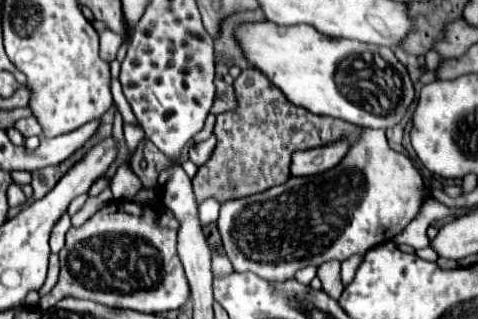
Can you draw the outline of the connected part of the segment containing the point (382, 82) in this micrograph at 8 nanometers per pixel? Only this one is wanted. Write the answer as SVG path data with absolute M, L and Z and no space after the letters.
M245 22L237 28L235 40L243 50L245 58L257 70L261 70L269 78L269 82L273 82L285 94L287 100L291 100L295 106L311 110L313 114L341 118L349 124L363 128L391 128L403 118L415 96L407 68L395 58L393 50L385 46L327 38L325 34L319 34L313 26L299 24L283 28L273 22Z

